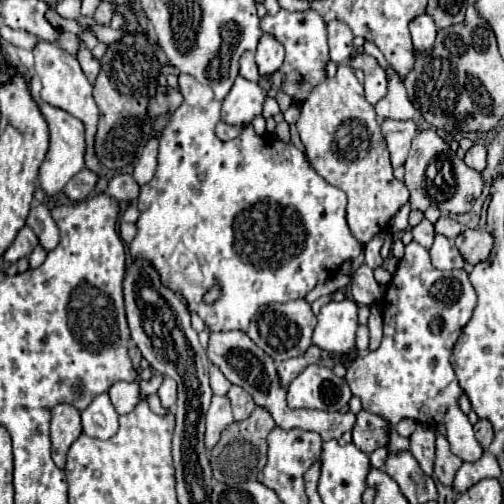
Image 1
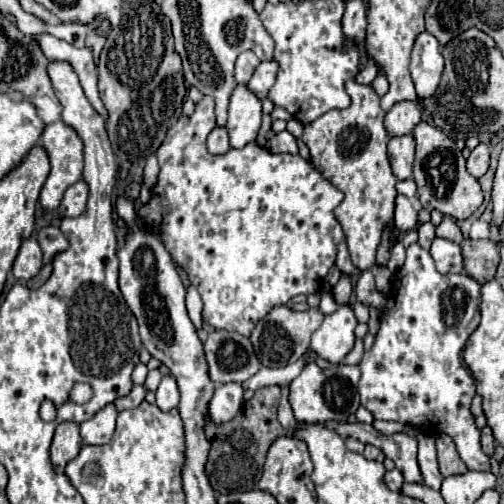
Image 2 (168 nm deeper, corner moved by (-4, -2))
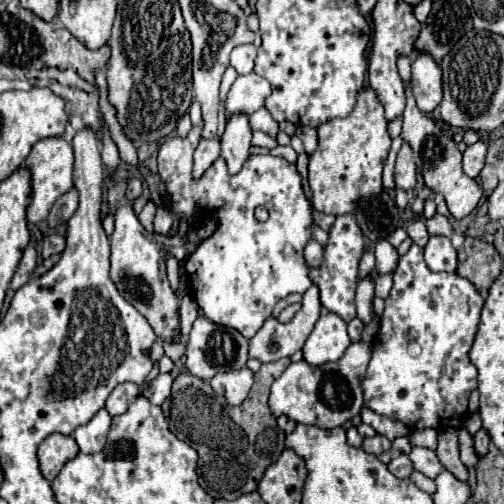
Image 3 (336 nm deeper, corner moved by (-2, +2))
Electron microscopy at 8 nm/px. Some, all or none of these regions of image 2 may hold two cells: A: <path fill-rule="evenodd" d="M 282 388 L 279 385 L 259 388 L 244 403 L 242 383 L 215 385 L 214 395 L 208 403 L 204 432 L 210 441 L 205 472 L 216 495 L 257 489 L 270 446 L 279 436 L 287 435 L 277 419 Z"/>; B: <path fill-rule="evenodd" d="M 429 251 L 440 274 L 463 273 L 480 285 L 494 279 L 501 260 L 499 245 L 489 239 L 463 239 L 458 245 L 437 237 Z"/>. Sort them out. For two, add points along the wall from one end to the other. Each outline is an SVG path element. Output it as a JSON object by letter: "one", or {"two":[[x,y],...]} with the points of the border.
{"A":{"two":[[243,402],[237,413],[227,421],[215,422],[207,414]]},"B":{"two":[[461,245],[460,252],[463,272]]}}

